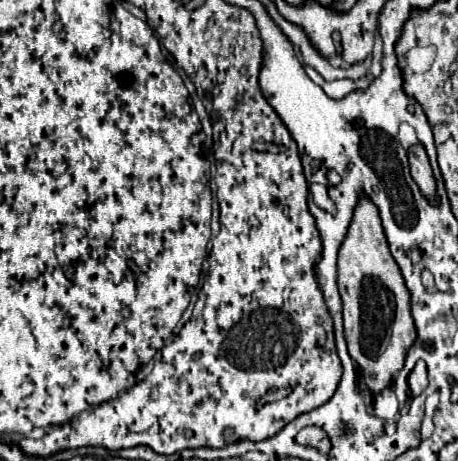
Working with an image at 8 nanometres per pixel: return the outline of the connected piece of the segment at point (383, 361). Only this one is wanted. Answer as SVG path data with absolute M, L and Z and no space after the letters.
M361 197L349 233L339 249L339 293L343 301L343 327L351 359L357 363L367 389L377 395L391 385L395 373L403 367L407 349L415 341L409 291L403 275L389 253L377 207Z

